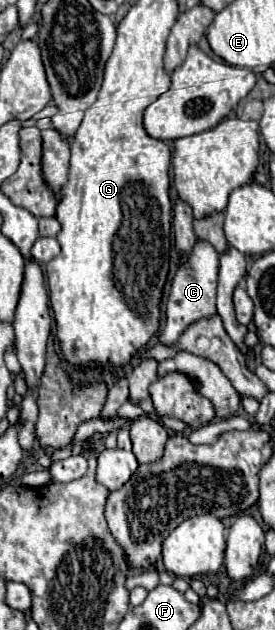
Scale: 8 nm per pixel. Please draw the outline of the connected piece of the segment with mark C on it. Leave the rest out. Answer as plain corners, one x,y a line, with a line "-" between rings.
197,239
189,255
179,255
177,273
171,281
171,291
165,309
165,325
159,333
161,345
175,345
181,333
199,319
215,315
215,289
217,289
217,271
219,271
219,253
207,241

